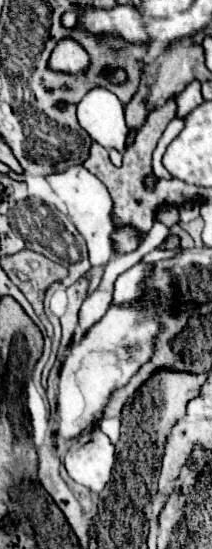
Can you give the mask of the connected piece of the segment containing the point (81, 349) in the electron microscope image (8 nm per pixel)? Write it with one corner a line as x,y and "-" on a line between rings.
150,296
146,298
146,302
138,302
138,304
130,304
126,308
118,308
118,306
110,306
108,312
104,314
102,320
98,320
86,334
84,338
72,348
70,356
66,356
62,370
60,370
60,386
58,386
58,402
56,402
56,412
58,412
58,430
56,430
56,438
64,438
64,440
72,440
76,436
82,434
84,428
88,428
102,412
102,408
108,404
108,396
128,384
128,380
136,374
136,370
150,358
152,354
152,338
158,332
158,316
156,316
156,306
150,302

